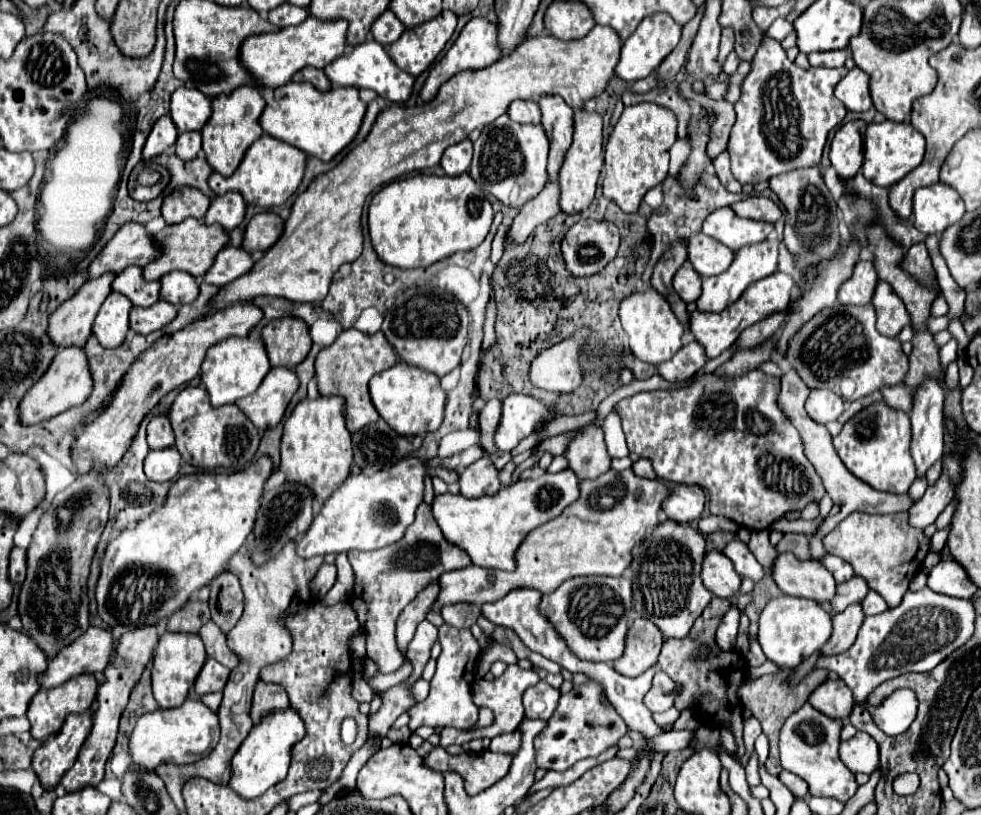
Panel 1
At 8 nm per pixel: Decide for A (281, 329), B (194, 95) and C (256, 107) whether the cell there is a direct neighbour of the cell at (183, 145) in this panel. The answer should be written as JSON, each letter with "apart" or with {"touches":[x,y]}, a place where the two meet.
{"A":"apart","B":{"touches":[189,130]},"C":{"touches":[202,140]}}

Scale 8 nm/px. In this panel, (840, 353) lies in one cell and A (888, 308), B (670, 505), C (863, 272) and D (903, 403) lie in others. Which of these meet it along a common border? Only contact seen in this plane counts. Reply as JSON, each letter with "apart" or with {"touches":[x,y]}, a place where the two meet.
{"A":{"touches":[876,321]},"B":"apart","C":{"touches":[853,304]},"D":{"touches":[890,384]}}

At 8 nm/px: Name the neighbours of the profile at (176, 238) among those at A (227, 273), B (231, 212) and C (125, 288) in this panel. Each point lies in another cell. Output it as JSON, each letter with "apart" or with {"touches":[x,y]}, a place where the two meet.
{"A":{"touches":[213,262]},"B":{"touches":[216,223]},"C":{"touches":[148,279]}}

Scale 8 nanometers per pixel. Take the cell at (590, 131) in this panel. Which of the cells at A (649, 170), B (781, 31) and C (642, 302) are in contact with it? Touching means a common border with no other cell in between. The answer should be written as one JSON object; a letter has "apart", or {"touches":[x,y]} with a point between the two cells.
{"A":{"touches":[603,156]},"B":"apart","C":"apart"}

